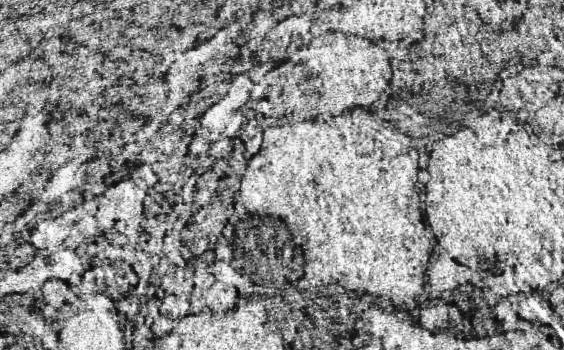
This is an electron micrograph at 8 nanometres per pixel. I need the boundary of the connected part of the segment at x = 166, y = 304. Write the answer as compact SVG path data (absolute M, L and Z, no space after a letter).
M164 294L160 300L160 312L178 320L190 312L190 296L186 294Z

